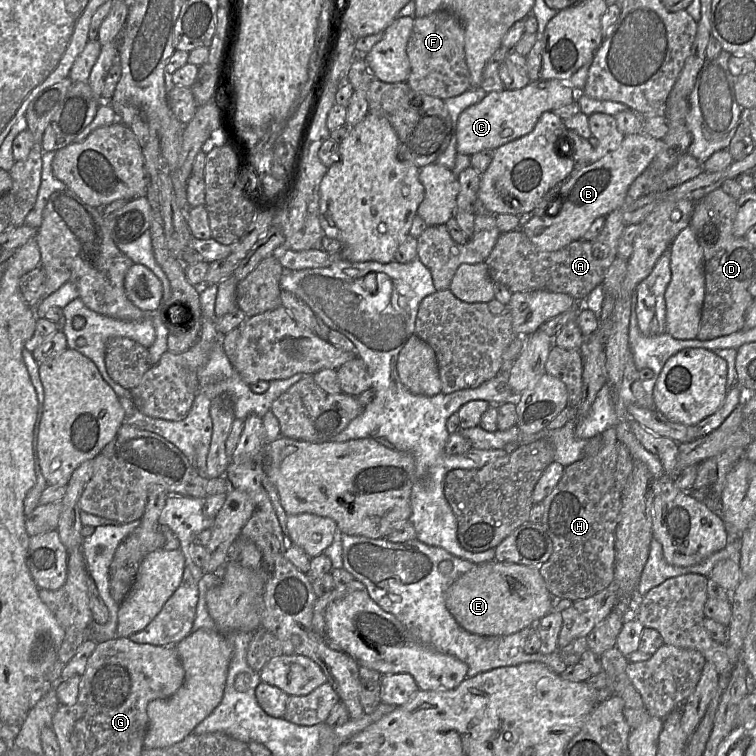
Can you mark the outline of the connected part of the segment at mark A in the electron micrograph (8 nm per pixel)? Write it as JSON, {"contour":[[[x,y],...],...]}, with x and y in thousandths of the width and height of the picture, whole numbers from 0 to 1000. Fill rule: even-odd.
{"contour":[[[820,274],[800,288],[795,308],[782,319],[765,317],[737,332],[717,332],[706,325],[688,304],[663,308],[647,340],[642,344],[653,376],[664,376],[677,389],[721,384],[755,392],[771,406],[771,398],[790,378],[796,377],[800,362],[816,340],[816,325],[824,303],[825,276]]]}

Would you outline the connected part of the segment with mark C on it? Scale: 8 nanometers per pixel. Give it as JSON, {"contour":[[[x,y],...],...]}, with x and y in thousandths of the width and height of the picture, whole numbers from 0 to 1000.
{"contour":[[[713,104],[689,118],[646,123],[636,135],[608,151],[604,161],[604,202],[623,206],[639,198],[655,198],[700,177],[720,148],[757,136],[758,119],[753,111],[737,104]]]}

